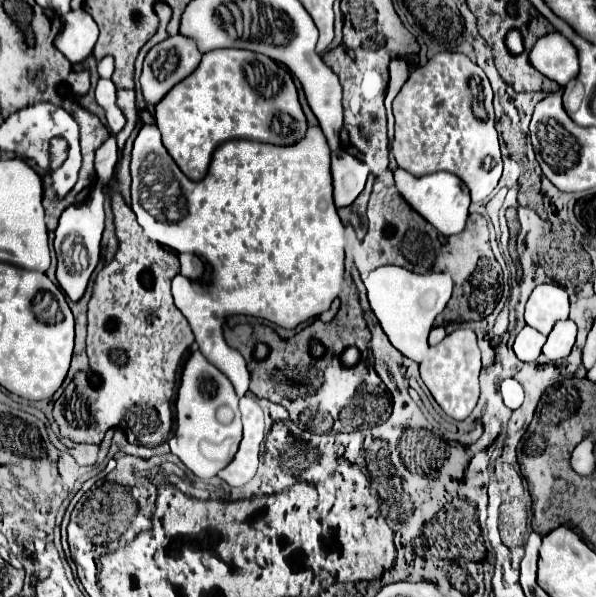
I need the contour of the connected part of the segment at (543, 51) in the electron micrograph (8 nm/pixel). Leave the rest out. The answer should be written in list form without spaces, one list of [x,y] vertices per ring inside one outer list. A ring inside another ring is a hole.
[[[549,33],[541,37],[529,53],[529,63],[559,85],[575,79],[579,71],[577,49],[561,33]]]

